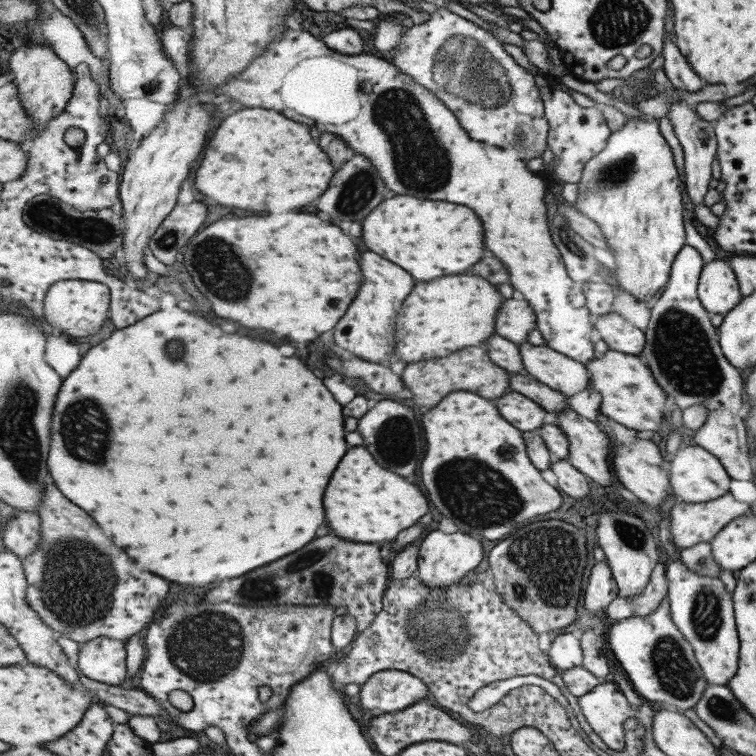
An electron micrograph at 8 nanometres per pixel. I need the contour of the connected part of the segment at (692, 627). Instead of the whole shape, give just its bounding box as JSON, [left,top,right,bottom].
[667,560,738,686]

